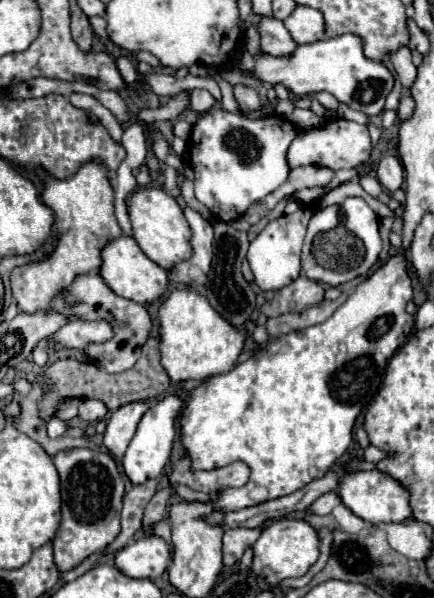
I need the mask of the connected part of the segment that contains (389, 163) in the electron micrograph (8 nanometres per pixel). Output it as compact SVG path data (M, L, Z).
M384 156L376 168L376 178L386 190L390 192L398 190L404 180L404 170L400 160L396 156Z

